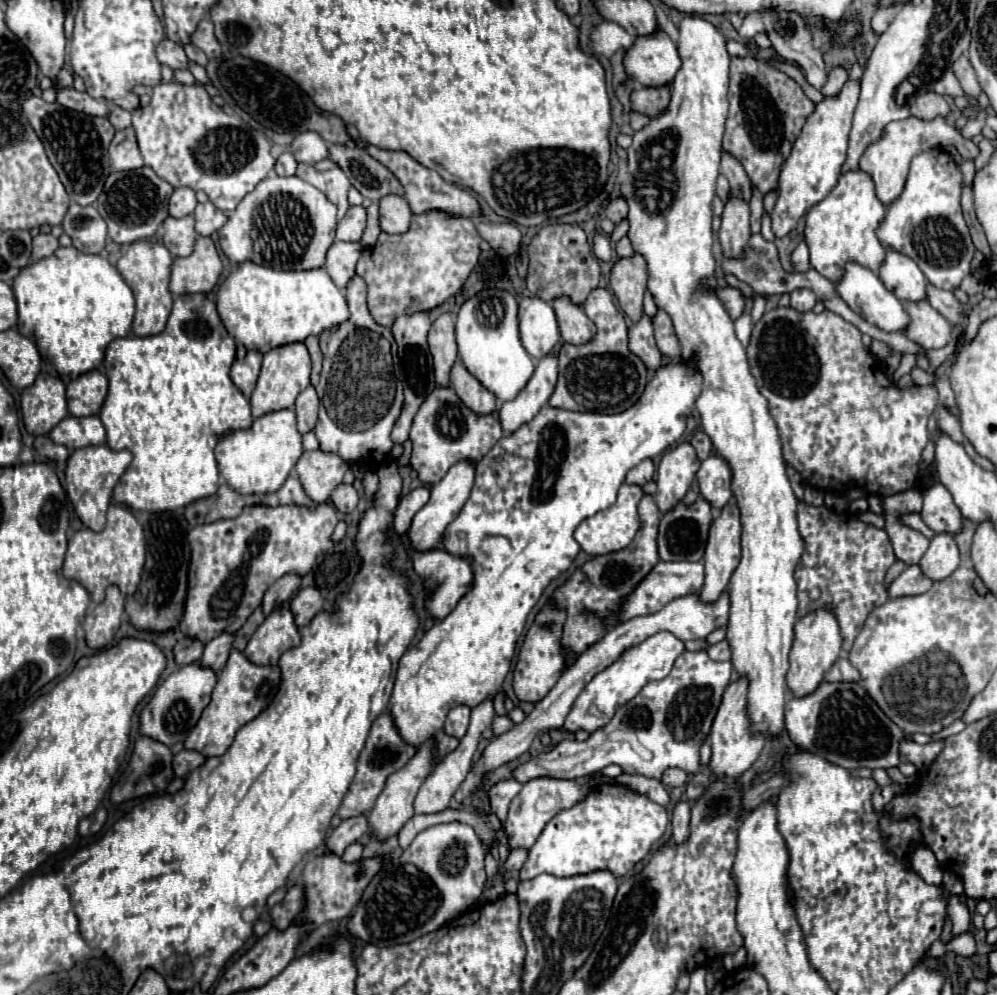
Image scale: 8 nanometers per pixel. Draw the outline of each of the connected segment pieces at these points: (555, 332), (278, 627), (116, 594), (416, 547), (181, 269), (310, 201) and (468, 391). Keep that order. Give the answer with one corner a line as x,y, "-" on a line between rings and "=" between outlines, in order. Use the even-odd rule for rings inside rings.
524,297
520,301
518,319
522,345
534,359
542,359
556,349
560,341
560,329
550,303
538,297
=
276,607
250,637
244,655
256,665
278,665
280,655
298,643
300,635
290,609
=
118,587
106,589
106,599
96,605
96,609
86,615
84,631
86,631
86,643
90,649
104,649
112,643
118,627
120,617
124,613
124,595
118,591
=
462,461
462,463
456,463
446,473
446,477
432,487
430,501
414,515
412,525
408,529
408,541
410,541
410,549
412,551
424,553
424,551
432,551
432,549
440,547
440,541
442,541
442,535
444,535
448,523
454,521
456,515
460,513
460,509
464,507
464,503
466,503
466,499
470,495
472,483
474,483
474,465
=
198,237
194,245
194,253
182,259
174,259
170,291
174,295
184,293
210,293
220,275
222,261
210,237
=
268,175
242,199
228,223
220,231
224,255
240,265
252,261
276,271
306,271
326,263
326,253
334,243
336,207
314,185
300,177
=
460,361
454,363
450,383
462,403
476,415
490,415
496,411
496,397
486,387
482,387
482,383
474,375
470,375

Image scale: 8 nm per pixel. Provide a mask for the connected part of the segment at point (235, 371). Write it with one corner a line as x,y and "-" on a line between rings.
248,351
242,361
234,361
234,365
232,365
230,377
232,377
234,385
246,397
250,397
256,387
256,381
260,375
260,365
262,365
262,353
258,353
258,351

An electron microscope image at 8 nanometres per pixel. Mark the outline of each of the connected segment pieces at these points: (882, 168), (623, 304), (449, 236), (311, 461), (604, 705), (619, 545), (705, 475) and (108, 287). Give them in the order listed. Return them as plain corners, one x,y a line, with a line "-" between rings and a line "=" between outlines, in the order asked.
910,117
910,119
904,119
904,121
894,121
894,123
890,123
886,127
886,135
878,143
872,143
864,151
864,155
860,159
860,169
872,177
876,197
888,207
900,197
900,193
904,189
912,157
926,151
926,149
930,149
930,147
946,147
946,145
954,145
960,151
960,155
964,159
970,159
970,161
974,161
978,157
978,153
980,153
980,149
978,149
978,145
974,141
964,139
944,119
922,121
922,119
916,119
916,117
=
634,255
630,259
618,259
612,265
610,287
618,299
620,309
626,317
636,323
642,317
642,301
648,285
648,269
642,255
=
440,211
412,215
412,225
402,235
380,233
376,245
362,251
356,269
368,287
368,309
374,321
392,327
396,317
432,311
456,295
478,263
480,241
472,219
450,217
=
304,451
296,473
306,495
316,503
326,503
332,491
342,483
348,465
338,455
322,451
=
658,631
656,635
648,637
644,643
626,649
618,661
614,661
608,669
604,669
602,673
598,673
586,687
584,691
578,695
578,699
574,701
566,721
564,721
564,729
576,733
580,729
586,729
588,733
596,731
598,727
604,727
616,713
618,707
626,705
634,695
640,693
640,689
656,679
664,679
670,671
672,665
676,661
678,655
684,653
684,641
680,641
676,635
672,635
670,631
=
622,485
620,491
618,491
618,499
612,507
604,509
604,511
598,511
596,515
584,519
578,527
576,527
576,541
578,545
582,547
582,551
586,551
590,557
596,557
596,555
606,555
606,553
614,553
614,551
622,551
626,549
638,527
640,527
640,517
638,517
638,503
642,499
644,491
640,487
634,487
634,485
=
710,455
702,461
696,473
700,495
714,507
722,509
732,499
732,469
720,455
=
58,247
54,255
30,263
30,267
24,267
18,279
14,279
12,289
18,303
16,329
38,343
44,369
52,375
58,375
66,383
90,369
96,369
104,361
106,347
114,339
130,335
134,319
134,293
126,285
118,269
102,255
86,255
76,247

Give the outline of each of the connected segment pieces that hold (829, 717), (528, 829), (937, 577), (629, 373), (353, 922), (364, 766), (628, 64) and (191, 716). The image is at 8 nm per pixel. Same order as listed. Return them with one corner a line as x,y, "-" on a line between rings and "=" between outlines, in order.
824,681
814,693
800,699
790,699
784,707
784,717
786,731
800,751
820,755
844,769
888,769
900,765
898,743
904,733
884,715
860,683
=
538,777
528,781
522,791
512,799
510,809
508,809
508,819
504,823
504,831
508,835
508,845
512,849
528,849
536,843
538,835
542,833
544,825
560,811
566,807
572,807
580,799
588,795
586,785
578,785
576,781
570,779
550,779
550,777
=
938,533
932,541
928,551
920,559
922,573
932,581
942,581
954,573
954,569
960,565
958,547
952,535
=
596,287
584,301
584,313
596,323
596,337
582,345
562,345
558,353
560,375
558,385
550,397
552,407
568,411
594,411
594,413
622,413
632,407
648,379
644,363
628,349
628,327
624,315
616,309
610,289
=
454,821
420,831
410,847
394,859
396,867
382,867
368,883
348,919
348,933
376,947
392,947
450,923
482,893
486,885
484,855
486,849
470,825
=
386,711
382,713
374,723
372,723
372,729
370,729
370,735
366,739
366,745
358,757
358,763
356,763
356,775
350,783
350,789
348,793
344,795
344,801
338,809
338,815
342,819
350,819
350,817
358,817
362,813
368,813
376,801
376,797
380,795
380,789
384,787
384,781
388,775
392,775
394,771
398,771
400,767
404,767
414,755
416,755
418,747
416,745
410,745
408,741
402,739
402,735
398,733
396,725
394,725
394,719
392,715
=
658,29
658,35
638,37
624,59
626,73
644,87
664,87
672,83
680,63
676,45
662,29
=
198,663
176,669
152,695
152,699
140,711
140,733
164,743
168,747
184,741
198,723
204,707
210,703
210,693
216,683
216,673
202,669

